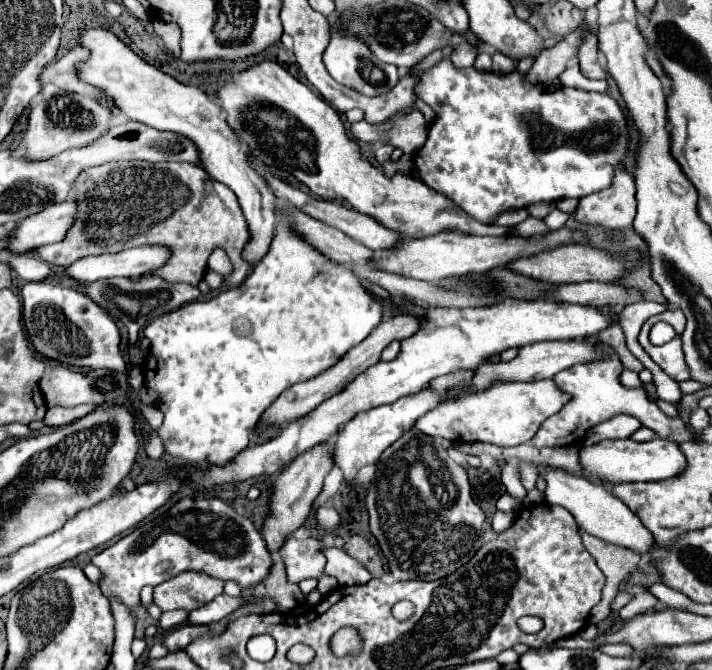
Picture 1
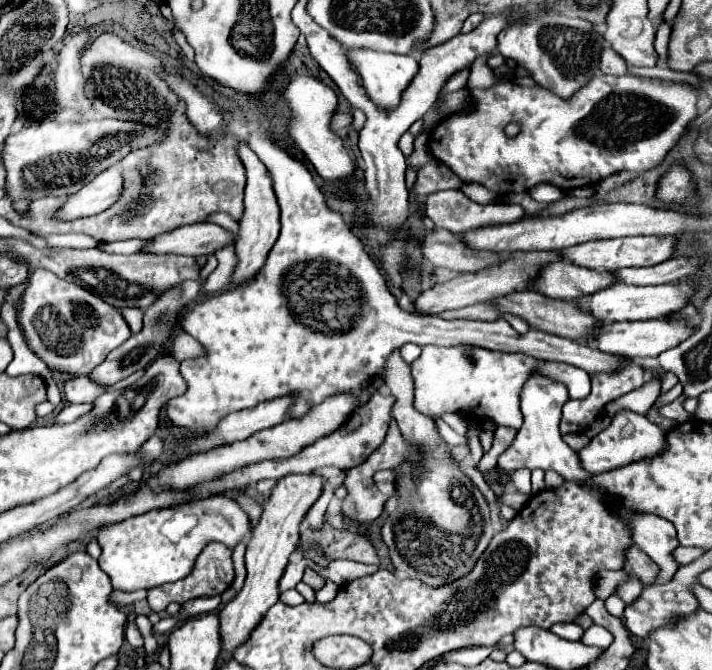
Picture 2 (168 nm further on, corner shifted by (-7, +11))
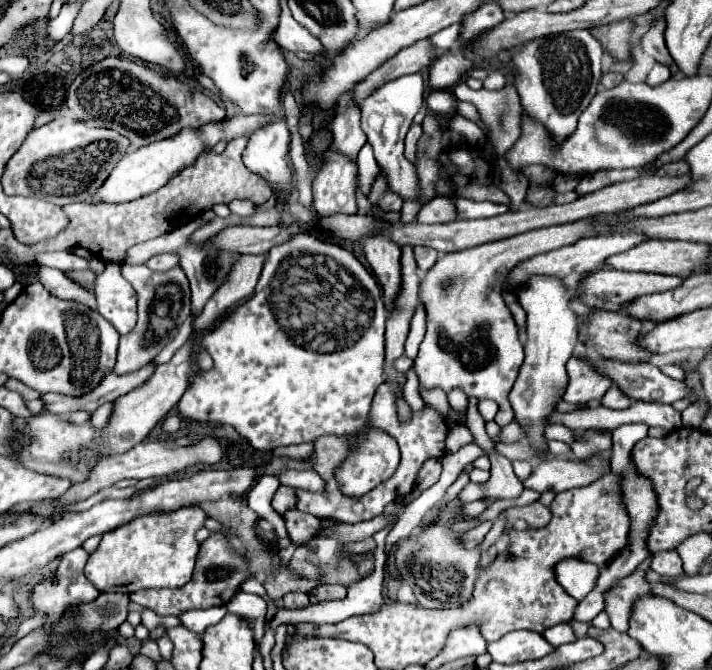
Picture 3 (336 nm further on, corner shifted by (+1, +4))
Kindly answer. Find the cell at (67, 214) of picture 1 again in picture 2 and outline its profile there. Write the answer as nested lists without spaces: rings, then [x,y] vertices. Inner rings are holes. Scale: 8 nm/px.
[[[116,167],[106,169],[104,173],[96,175],[88,185],[84,185],[78,193],[70,195],[64,205],[54,213],[54,219],[74,221],[108,209],[120,197],[122,183],[124,179]]]

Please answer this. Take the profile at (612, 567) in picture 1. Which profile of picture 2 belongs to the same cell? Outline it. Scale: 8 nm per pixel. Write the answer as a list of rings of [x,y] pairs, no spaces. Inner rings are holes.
[[[630,545],[626,549],[626,561],[624,561],[624,571],[630,575],[640,577],[642,583],[652,583],[658,575],[658,565],[646,557],[646,553],[642,549],[638,549],[636,545]]]

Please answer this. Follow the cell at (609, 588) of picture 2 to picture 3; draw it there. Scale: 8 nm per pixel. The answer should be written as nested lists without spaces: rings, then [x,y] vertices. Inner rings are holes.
[[[566,558],[554,566],[556,582],[576,600],[582,600],[594,586],[598,578],[598,566],[584,562],[580,558]]]

